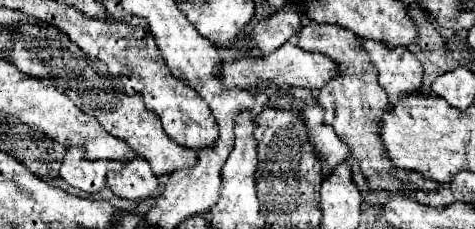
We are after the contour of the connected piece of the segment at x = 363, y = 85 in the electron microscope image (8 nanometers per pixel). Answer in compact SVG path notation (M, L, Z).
M305 22L297 34L297 46L307 52L319 52L331 58L337 64L337 76L331 78L323 88L317 90L317 100L325 110L325 122L335 128L337 136L349 148L349 164L353 168L353 178L359 190L387 190L391 194L409 196L407 184L414 184L425 192L435 191L437 183L425 178L418 172L408 172L403 177L397 177L397 168L389 160L389 154L383 146L379 122L383 112L391 106L385 90L377 82L375 66L371 64L365 48L357 42L357 36L339 26L339 24L317 24Z

